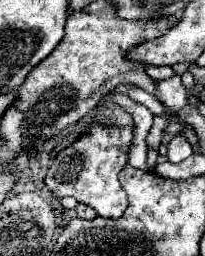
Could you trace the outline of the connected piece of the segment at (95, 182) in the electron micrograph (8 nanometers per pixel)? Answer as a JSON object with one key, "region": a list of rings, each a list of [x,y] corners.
{"region":[[[93,124],[89,134],[79,136],[73,144],[69,144],[55,156],[53,164],[47,170],[45,186],[59,198],[71,196],[77,202],[91,206],[103,218],[121,218],[121,214],[127,208],[127,196],[117,176],[127,166],[131,138],[131,126],[115,128],[105,124]]]}

